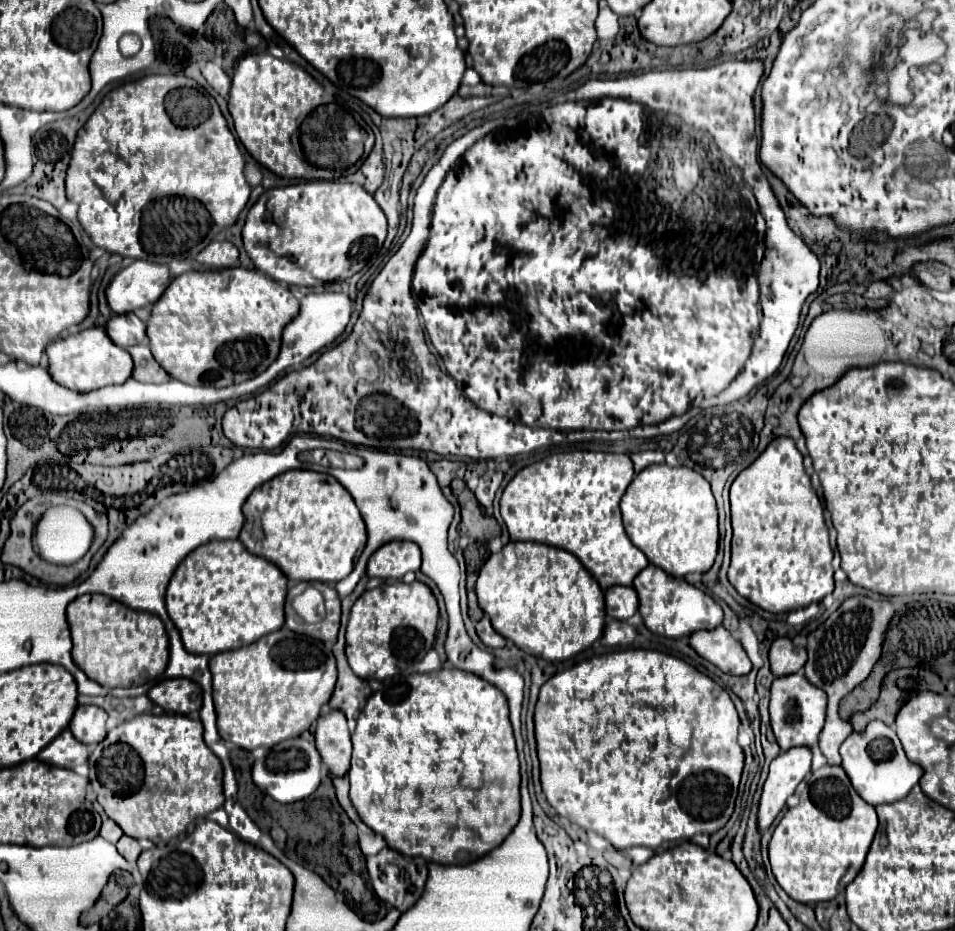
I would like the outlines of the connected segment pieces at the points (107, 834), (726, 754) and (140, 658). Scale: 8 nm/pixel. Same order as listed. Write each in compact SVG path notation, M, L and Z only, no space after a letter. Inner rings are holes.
M103 816L103 826L101 826L101 832L99 832L105 840L109 840L109 842L117 842L119 840L119 836L123 834L123 830L111 820L111 818L107 818L107 816Z
M625 649L625 652L613 652L607 656L591 658L575 668L569 668L561 674L555 674L547 680L539 692L539 700L535 706L535 738L537 738L537 754L541 762L541 784L547 796L547 802L557 810L559 816L565 816L569 822L579 824L585 830L593 830L605 836L617 850L629 850L633 846L657 848L669 840L693 838L695 834L715 834L721 830L733 814L737 788L743 772L745 754L737 742L739 718L737 710L729 698L729 694L715 684L705 674L697 672L693 666L683 662L681 658L657 652L657 650Z
M85 594L67 606L67 622L71 626L75 664L101 686L141 686L163 676L169 658L169 638L159 616L131 610L103 594Z

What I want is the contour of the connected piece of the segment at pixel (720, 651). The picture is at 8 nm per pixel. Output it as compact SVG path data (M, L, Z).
M715 628L713 632L697 632L689 638L689 644L699 656L715 664L725 674L745 676L751 672L751 660L743 650L741 642L735 640L725 628Z

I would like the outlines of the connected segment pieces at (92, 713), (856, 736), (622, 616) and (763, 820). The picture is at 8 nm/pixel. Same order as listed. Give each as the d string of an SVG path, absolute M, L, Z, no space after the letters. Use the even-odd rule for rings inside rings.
M79 706L73 714L73 720L69 724L73 736L77 740L83 740L83 744L99 744L107 730L105 730L107 712L99 706Z
M879 720L869 722L863 732L849 734L847 740L841 744L841 758L841 766L845 768L853 788L871 806L879 806L883 802L897 802L899 798L905 798L923 774L919 764L907 760L895 730Z
M611 586L605 590L605 608L609 608L609 616L617 620L629 620L639 608L637 608L637 592L633 586Z
M795 746L781 752L769 766L769 776L763 786L759 802L759 830L767 830L777 814L785 808L787 798L795 792L797 784L811 770L813 750L807 746Z

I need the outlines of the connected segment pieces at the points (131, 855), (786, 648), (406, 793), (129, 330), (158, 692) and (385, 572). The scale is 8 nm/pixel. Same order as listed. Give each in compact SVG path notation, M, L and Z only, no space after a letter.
M121 836L121 840L117 842L117 850L119 850L121 856L125 856L125 860L129 860L129 862L135 862L135 860L139 858L139 854L141 854L139 842L137 842L135 838L131 838L131 836Z
M777 638L773 640L769 648L769 662L771 662L771 672L777 676L793 674L803 668L807 660L807 652L801 646L795 646L791 638Z
M441 668L427 674L407 674L405 678L397 674L383 680L381 690L377 690L361 710L351 740L351 802L361 820L373 832L381 834L389 848L405 856L421 856L437 864L469 864L497 848L519 822L520 763L507 698L499 688L477 674Z
M129 312L129 314L113 316L107 322L107 334L117 346L129 348L141 344L147 332L145 332L145 322L141 322L133 312Z
M163 678L149 690L147 696L165 712L177 714L195 712L203 704L201 686L189 678Z
M393 540L383 544L367 564L367 576L373 578L401 578L407 572L421 568L421 550L415 542Z

